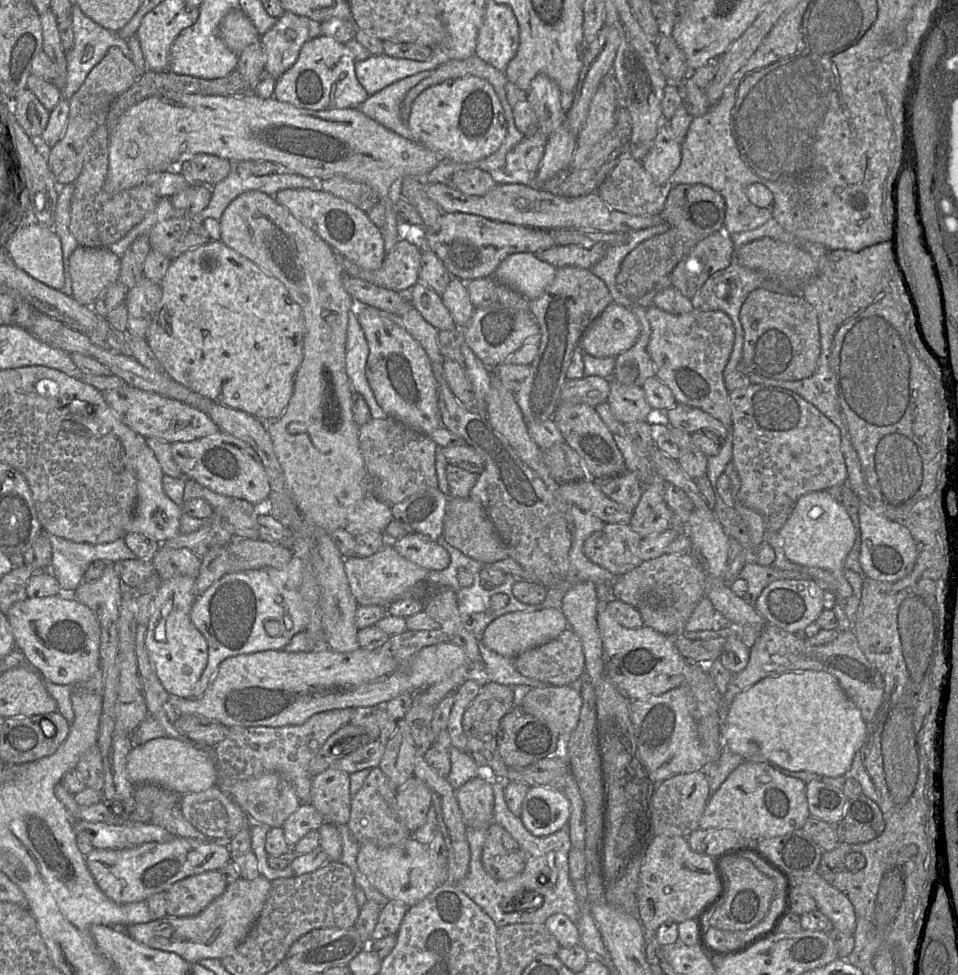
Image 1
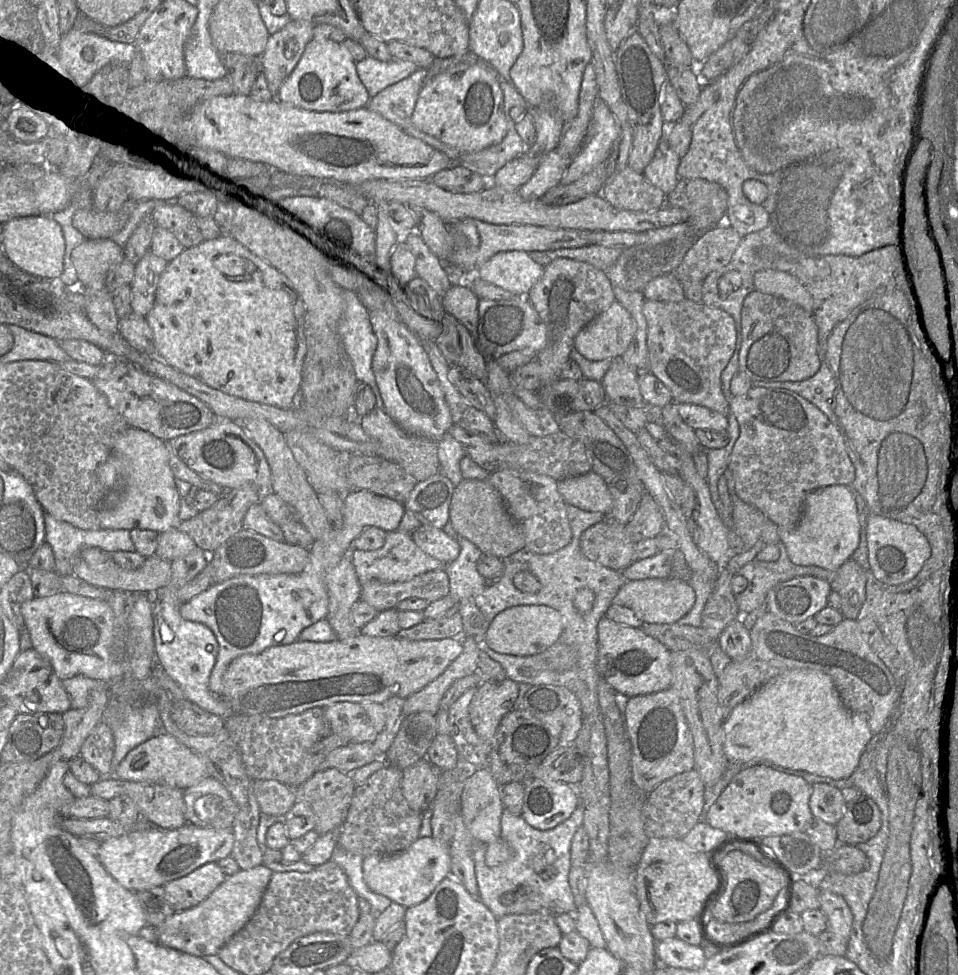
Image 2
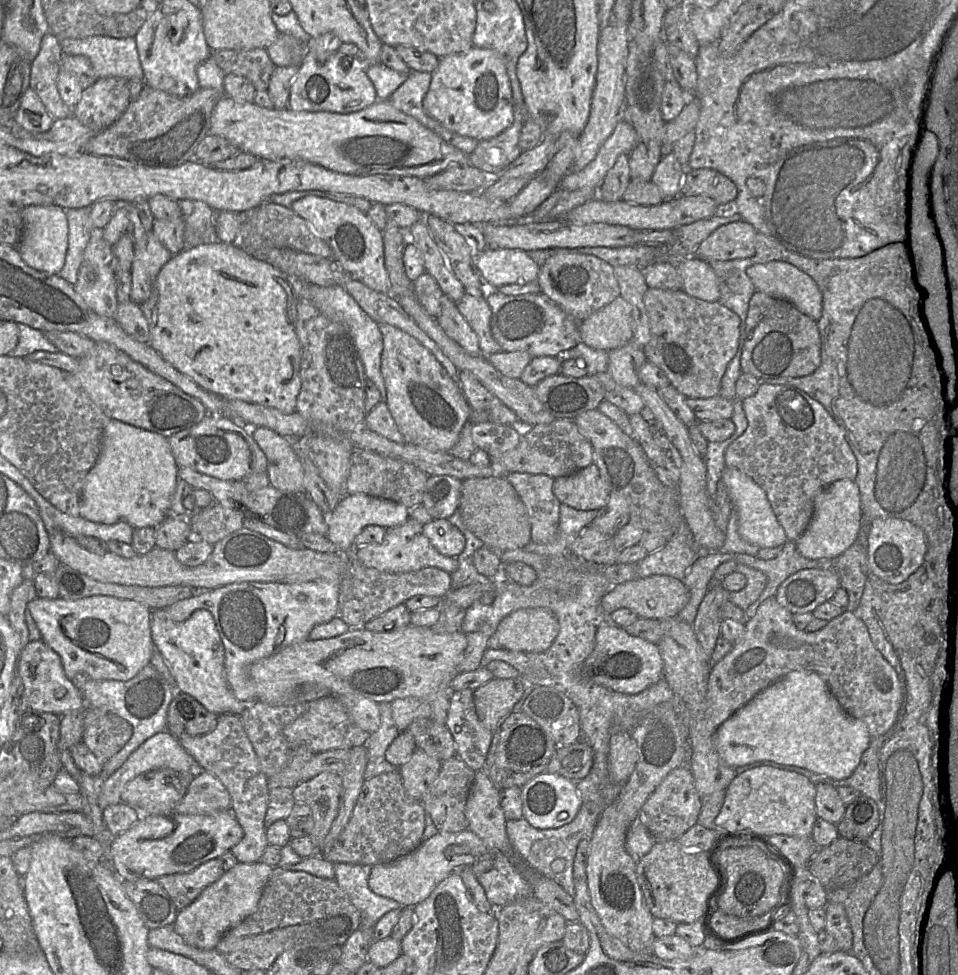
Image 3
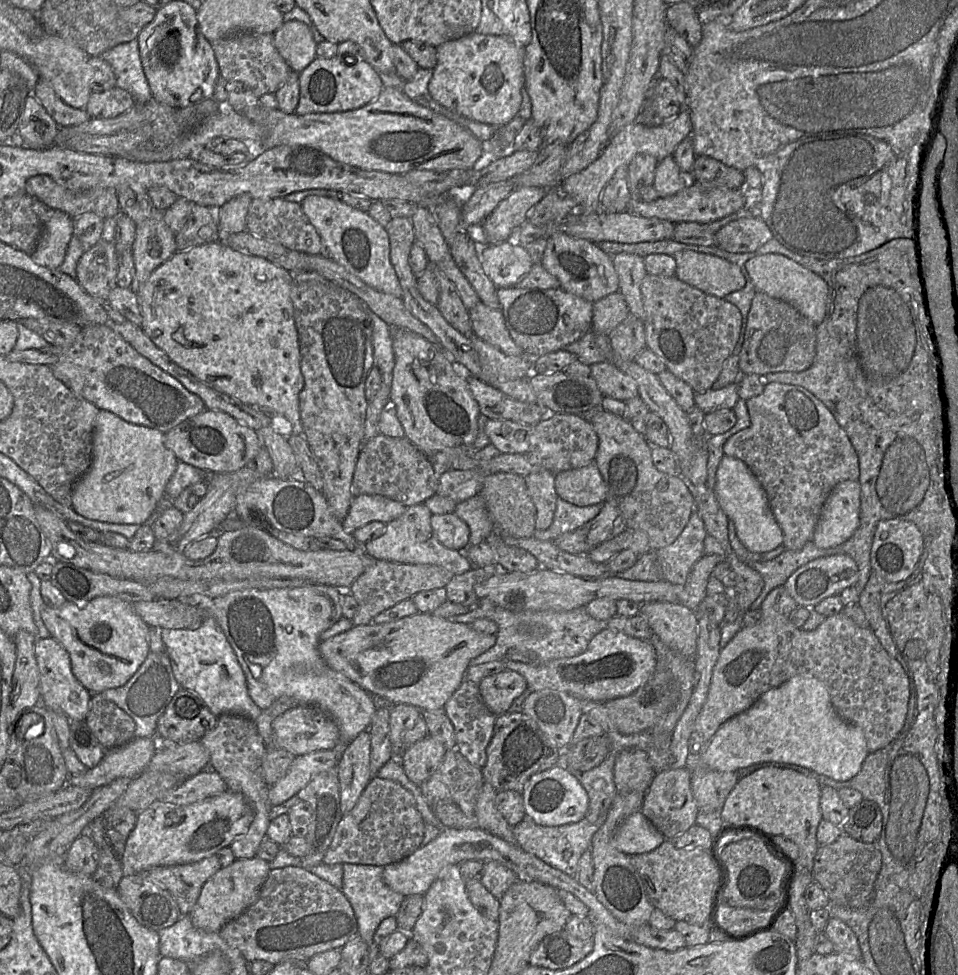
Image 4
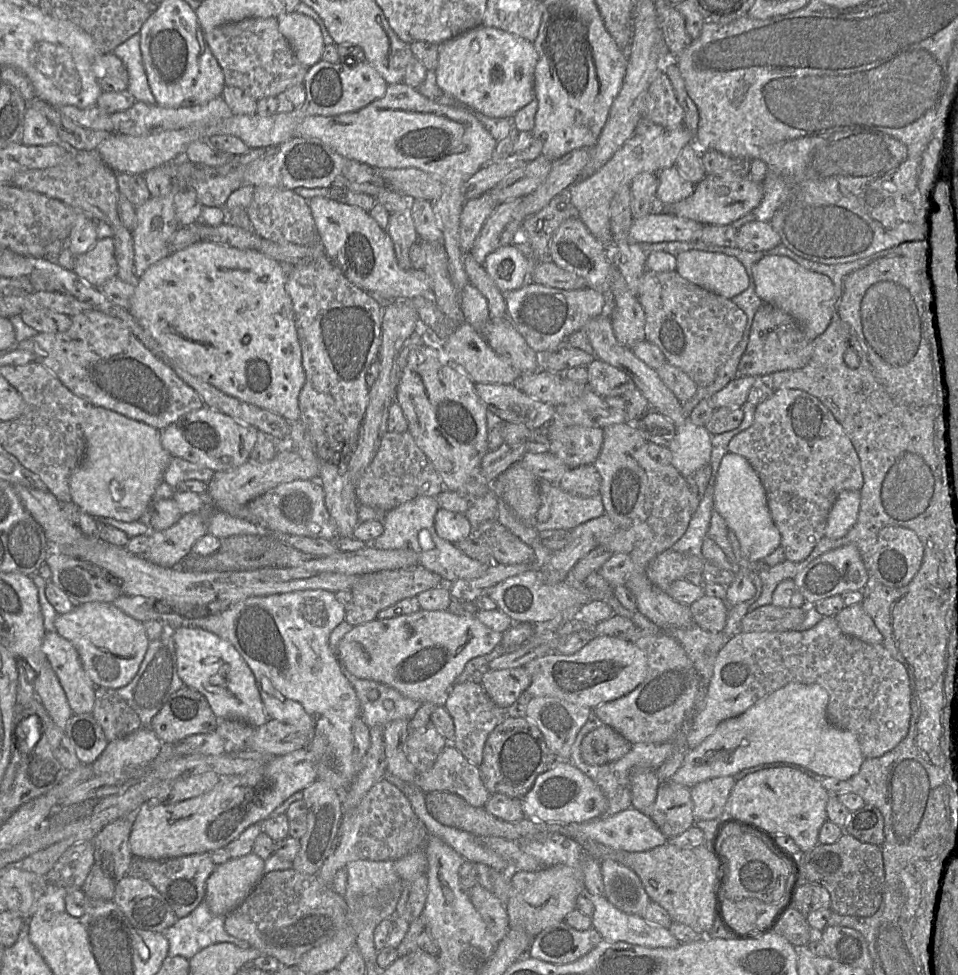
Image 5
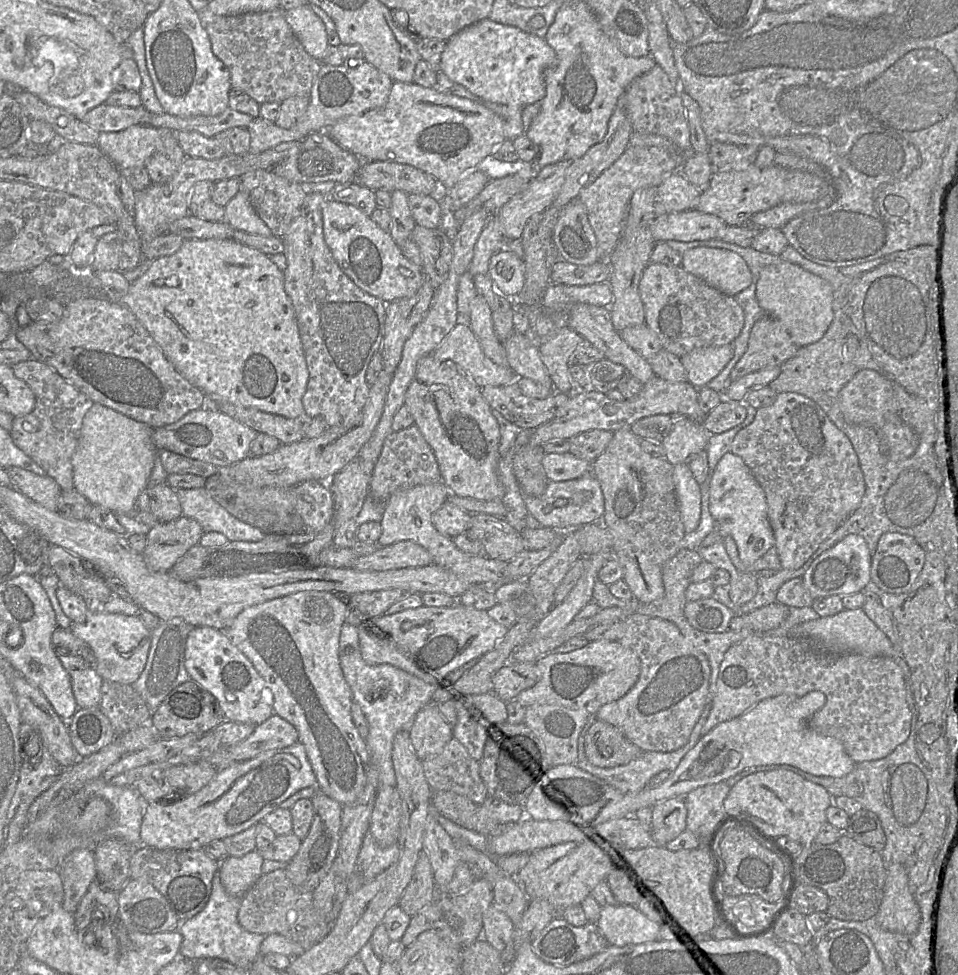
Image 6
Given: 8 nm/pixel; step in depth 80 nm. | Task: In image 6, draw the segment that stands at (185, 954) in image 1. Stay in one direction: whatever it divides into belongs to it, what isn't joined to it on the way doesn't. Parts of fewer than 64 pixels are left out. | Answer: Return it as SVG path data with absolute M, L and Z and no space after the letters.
M255 850L242 857L227 856L222 860L217 873L227 894L243 896L262 876L263 861Z

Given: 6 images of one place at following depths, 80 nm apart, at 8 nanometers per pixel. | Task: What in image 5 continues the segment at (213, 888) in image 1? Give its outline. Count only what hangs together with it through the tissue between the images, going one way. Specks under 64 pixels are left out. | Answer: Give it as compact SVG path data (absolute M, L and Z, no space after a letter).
M207 852L159 860L134 857L127 874L151 883L179 919L190 914L203 901L206 881L215 868L216 864Z

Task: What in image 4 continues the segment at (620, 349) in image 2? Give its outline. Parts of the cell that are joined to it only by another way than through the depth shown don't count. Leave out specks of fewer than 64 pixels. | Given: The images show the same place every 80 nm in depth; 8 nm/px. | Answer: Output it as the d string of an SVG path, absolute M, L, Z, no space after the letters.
M618 290L593 303L591 331L610 335L629 316L629 308Z

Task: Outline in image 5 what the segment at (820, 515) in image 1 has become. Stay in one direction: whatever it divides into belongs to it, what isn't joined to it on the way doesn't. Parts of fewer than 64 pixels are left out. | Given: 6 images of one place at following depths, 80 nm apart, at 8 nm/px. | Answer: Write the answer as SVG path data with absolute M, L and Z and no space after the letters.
M845 490L841 492L829 512L825 537L829 539L844 537L857 521L860 503L860 491Z

